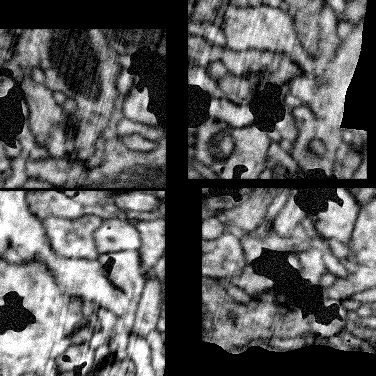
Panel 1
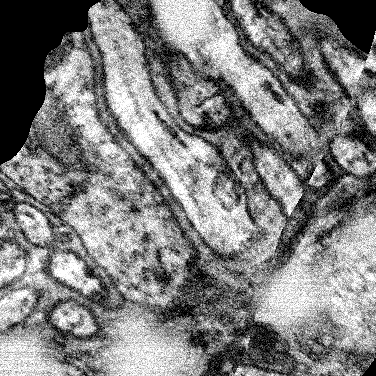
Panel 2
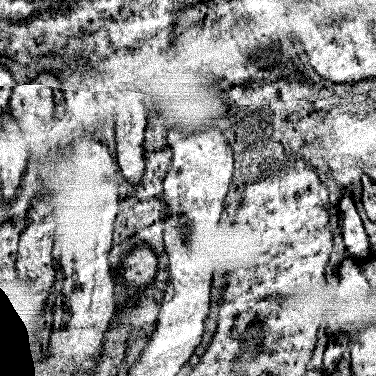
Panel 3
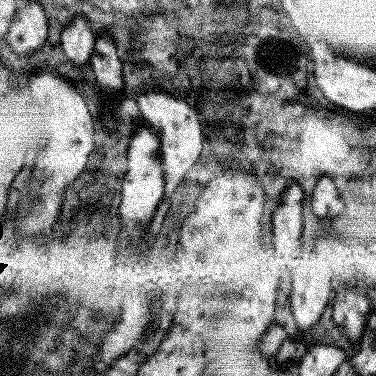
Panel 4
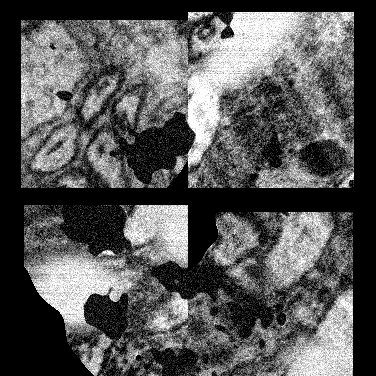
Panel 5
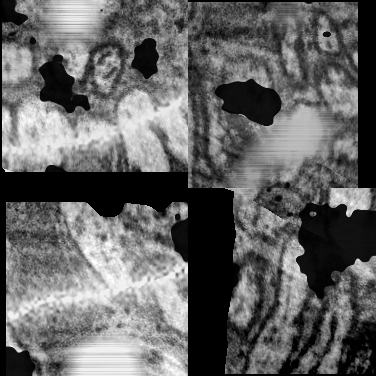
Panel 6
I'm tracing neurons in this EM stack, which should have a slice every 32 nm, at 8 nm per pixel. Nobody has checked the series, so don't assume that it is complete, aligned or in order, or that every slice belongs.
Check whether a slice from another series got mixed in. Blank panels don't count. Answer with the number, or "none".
1

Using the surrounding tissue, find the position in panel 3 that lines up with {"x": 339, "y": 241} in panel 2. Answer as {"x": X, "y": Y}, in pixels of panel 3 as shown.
{"x": 109, "y": 56}

